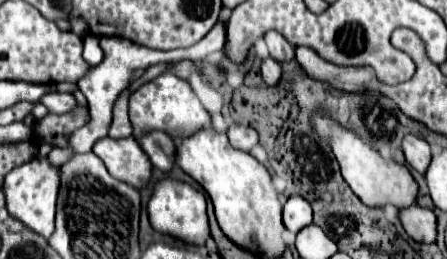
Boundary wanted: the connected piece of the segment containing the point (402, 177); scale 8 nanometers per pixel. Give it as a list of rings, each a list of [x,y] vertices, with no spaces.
[[[316,111],[312,115],[312,123],[314,123],[316,133],[330,141],[330,147],[340,163],[344,181],[362,199],[364,205],[368,205],[368,207],[394,205],[396,209],[406,209],[416,203],[418,183],[414,181],[414,177],[410,175],[410,171],[404,165],[398,165],[392,159],[390,161],[384,159],[380,153],[372,151],[372,147],[368,143],[364,143],[356,133],[340,127],[338,123],[332,123],[332,119],[328,119],[328,115],[322,115]]]

